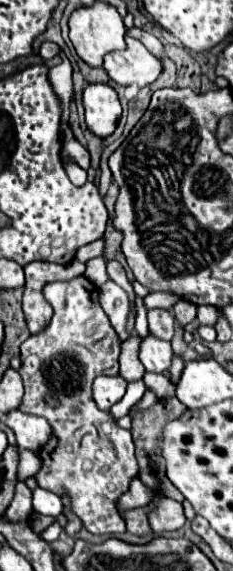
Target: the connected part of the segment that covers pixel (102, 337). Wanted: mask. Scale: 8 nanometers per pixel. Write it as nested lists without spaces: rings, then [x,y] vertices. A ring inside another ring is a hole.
[[[74,277],[62,283],[48,283],[44,287],[44,297],[52,305],[54,317],[44,331],[40,331],[38,335],[32,335],[20,347],[22,351],[20,375],[22,375],[24,391],[26,391],[20,409],[26,413],[46,417],[52,425],[52,435],[58,439],[54,441],[52,437],[42,447],[40,451],[42,469],[36,473],[36,481],[40,487],[50,489],[60,497],[68,497],[72,511],[80,517],[80,521],[90,533],[94,535],[124,533],[126,527],[124,527],[124,519],[120,517],[116,509],[116,501],[128,489],[130,479],[138,475],[138,463],[134,459],[134,443],[132,443],[130,431],[120,429],[110,413],[98,411],[92,399],[92,381],[98,375],[118,375],[118,355],[120,355],[120,345],[122,345],[120,337],[110,325],[110,319],[106,317],[106,313],[102,311],[98,303],[96,285],[92,285],[86,277]],[[86,325],[92,325],[92,329],[88,331]],[[46,391],[50,391],[50,395],[58,395],[58,401],[62,401],[60,409],[52,409],[44,405],[42,397],[46,395]]]

